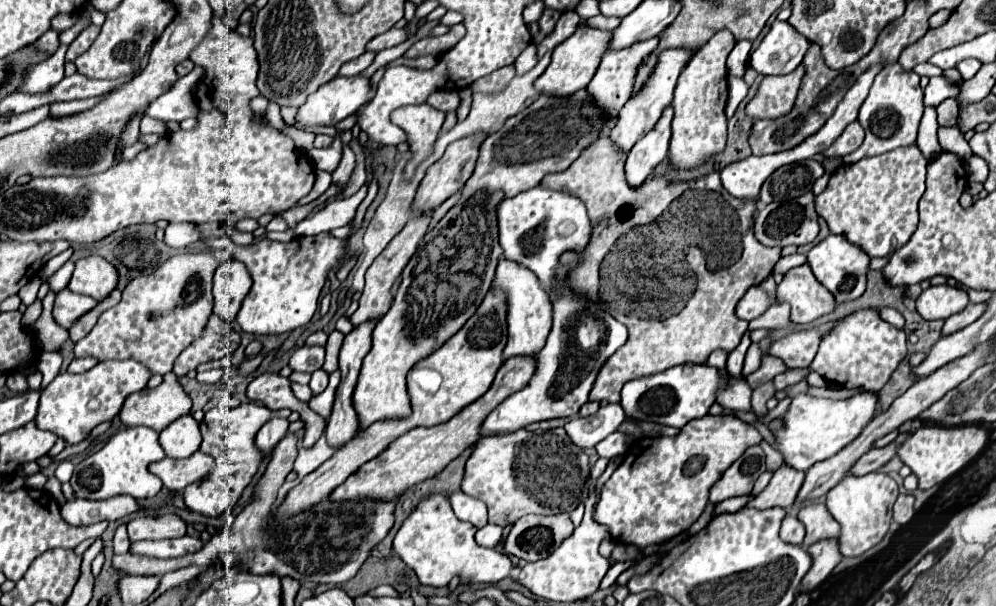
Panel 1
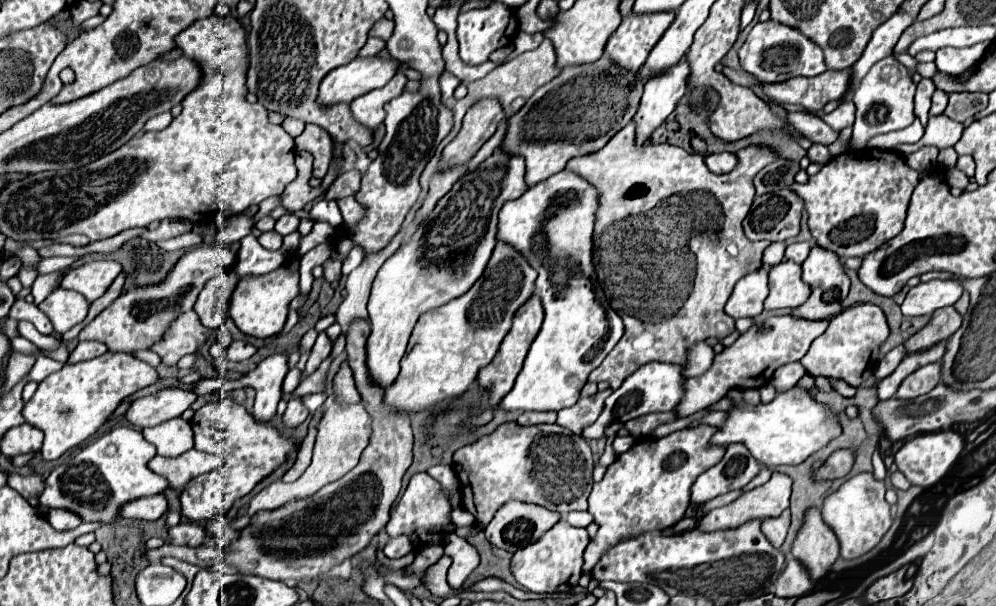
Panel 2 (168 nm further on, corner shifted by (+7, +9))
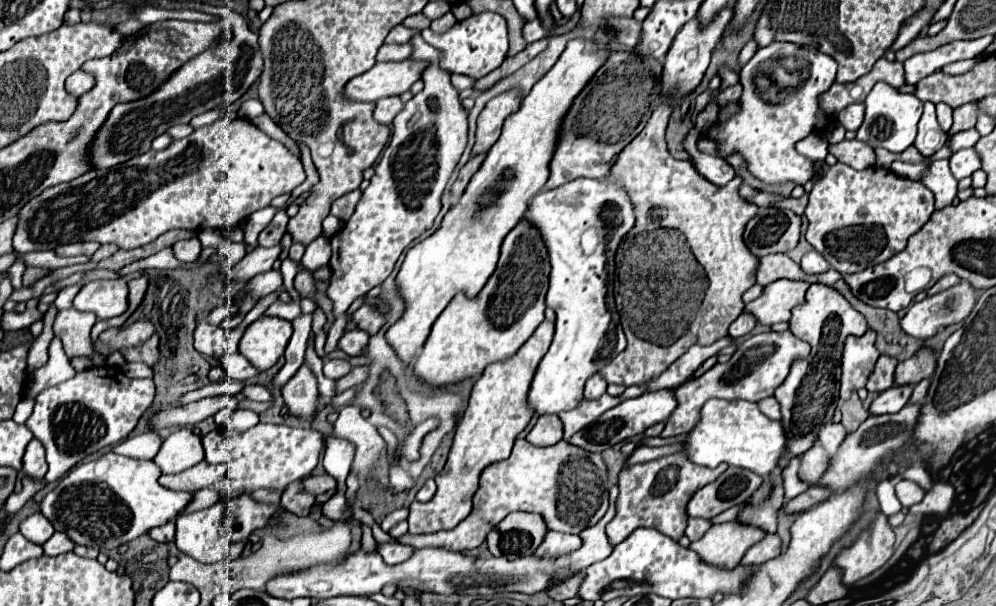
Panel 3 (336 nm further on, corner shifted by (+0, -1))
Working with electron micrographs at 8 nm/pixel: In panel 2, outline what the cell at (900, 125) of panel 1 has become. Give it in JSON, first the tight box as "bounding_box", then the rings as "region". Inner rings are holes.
{"bounding_box":[853,56,915,150],"region":[[[887,56],[871,66],[867,76],[861,80],[859,88],[853,92],[853,102],[857,106],[857,118],[853,124],[853,148],[863,150],[867,146],[867,140],[877,134],[893,132],[907,128],[913,124],[913,96],[915,96],[915,84],[911,80],[909,70],[899,64],[893,56]]]}

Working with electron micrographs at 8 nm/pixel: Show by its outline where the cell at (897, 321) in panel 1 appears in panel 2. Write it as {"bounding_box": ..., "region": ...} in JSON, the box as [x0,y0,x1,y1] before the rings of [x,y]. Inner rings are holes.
{"bounding_box":[675,316,829,418],"region":[[[773,316],[761,324],[753,324],[731,346],[715,354],[713,364],[705,374],[687,378],[683,382],[683,398],[675,406],[675,414],[679,418],[685,418],[699,410],[705,410],[711,404],[725,398],[731,388],[739,388],[739,390],[761,388],[771,380],[773,372],[779,366],[801,360],[807,354],[811,340],[815,340],[827,328],[827,324],[829,324],[827,320],[811,322],[811,320],[795,320],[793,316]]]}

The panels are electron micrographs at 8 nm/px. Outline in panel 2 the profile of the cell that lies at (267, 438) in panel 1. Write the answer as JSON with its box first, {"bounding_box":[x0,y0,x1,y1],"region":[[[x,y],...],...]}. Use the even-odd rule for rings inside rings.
{"bounding_box":[223,354,289,422],"region":[[[273,354],[265,358],[253,372],[243,374],[237,380],[227,380],[223,390],[233,388],[253,388],[257,392],[253,416],[259,422],[271,422],[281,400],[281,384],[285,374],[289,372],[287,354]]]}

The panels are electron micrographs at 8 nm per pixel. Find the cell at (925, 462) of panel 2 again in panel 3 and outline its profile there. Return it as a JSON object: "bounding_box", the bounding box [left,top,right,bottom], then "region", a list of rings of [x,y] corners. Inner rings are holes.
{"bounding_box":[910,480,954,516],"region":[[[934,480],[932,488],[926,492],[924,500],[910,506],[910,512],[914,514],[938,514],[944,516],[954,500],[954,488],[948,480]]]}

